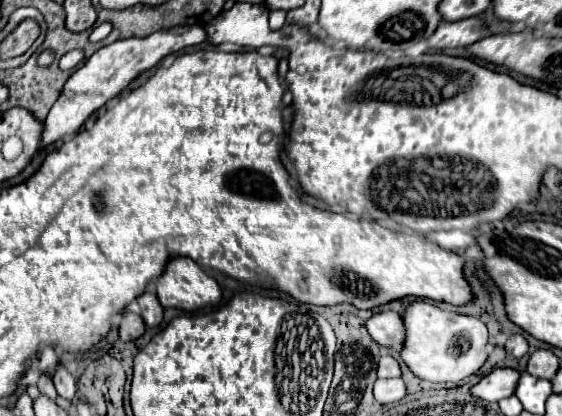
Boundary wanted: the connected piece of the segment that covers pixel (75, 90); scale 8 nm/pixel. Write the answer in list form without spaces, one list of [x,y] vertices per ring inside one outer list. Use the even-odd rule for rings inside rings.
[[[183,25],[183,27],[173,27],[165,31],[157,31],[147,37],[129,37],[129,39],[119,39],[111,45],[101,47],[97,53],[93,53],[65,83],[61,97],[57,103],[51,107],[47,119],[45,119],[45,131],[43,131],[43,143],[41,147],[47,147],[55,141],[59,141],[63,135],[79,129],[85,119],[103,107],[109,99],[119,95],[123,89],[129,87],[133,79],[137,79],[141,73],[153,69],[163,57],[177,53],[179,49],[203,43],[207,39],[205,29],[199,25]]]

